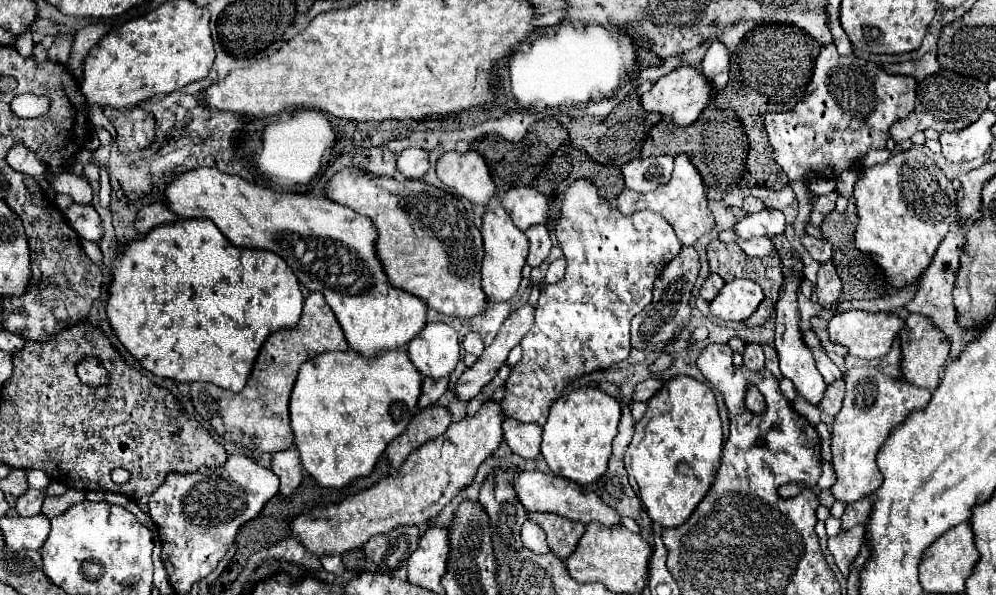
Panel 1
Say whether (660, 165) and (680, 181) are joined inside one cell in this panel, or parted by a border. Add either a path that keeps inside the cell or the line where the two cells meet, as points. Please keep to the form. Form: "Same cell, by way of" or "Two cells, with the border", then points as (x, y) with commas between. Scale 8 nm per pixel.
Two cells, with the border (626, 189), (635, 190), (635, 192), (647, 193), (656, 190), (660, 185), (668, 184), (669, 180), (671, 180), (671, 176), (674, 170), (675, 157)

